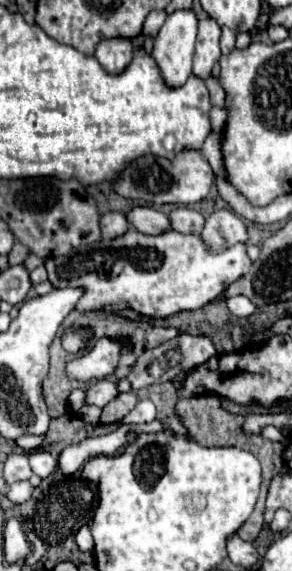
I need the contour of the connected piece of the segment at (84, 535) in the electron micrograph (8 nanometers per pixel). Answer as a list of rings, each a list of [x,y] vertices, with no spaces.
[[[84,525],[78,533],[76,533],[76,543],[82,551],[90,551],[94,549],[94,539],[92,539],[92,531],[88,525]]]

